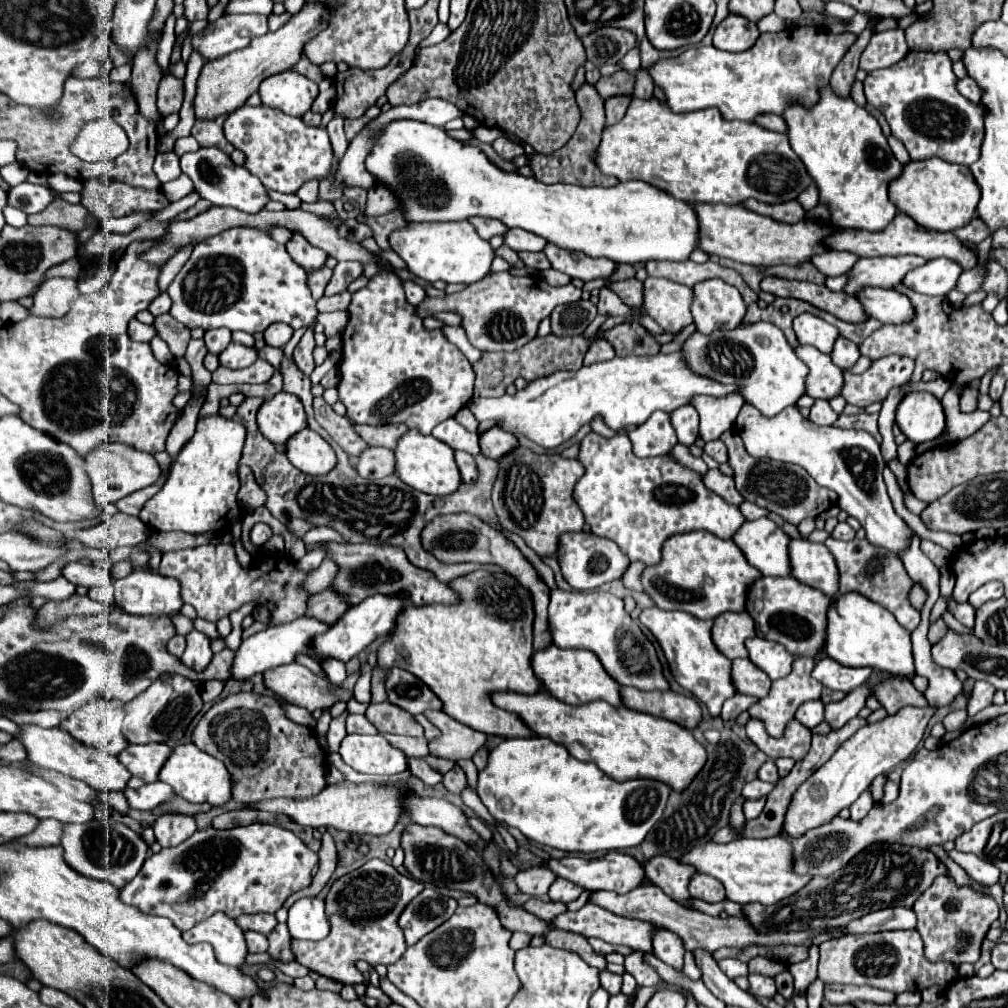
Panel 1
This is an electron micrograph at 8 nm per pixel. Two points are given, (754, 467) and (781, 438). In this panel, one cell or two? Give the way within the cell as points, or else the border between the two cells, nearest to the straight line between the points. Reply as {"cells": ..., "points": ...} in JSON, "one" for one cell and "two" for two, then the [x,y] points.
{"cells":"two","points":[[734,428],[736,433],[743,439],[745,448],[751,456],[796,464],[804,468],[807,474],[814,478],[816,482]]}

